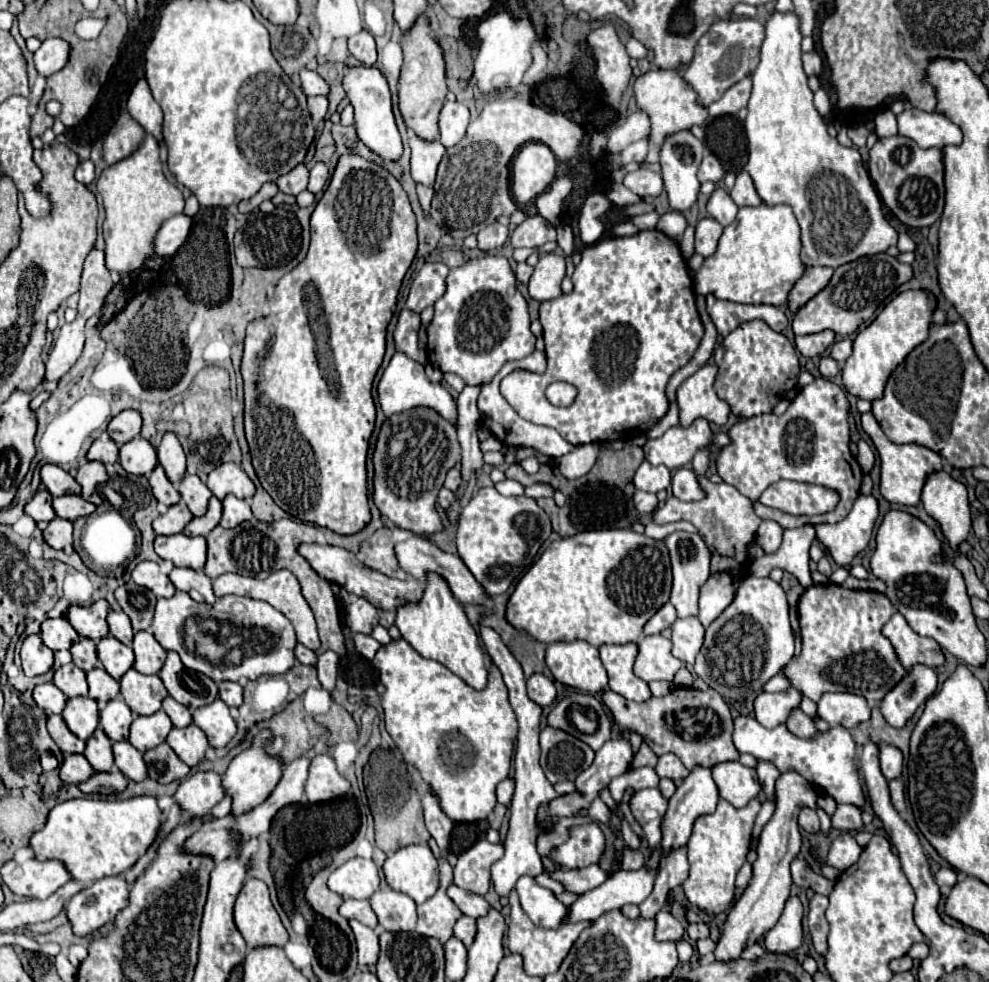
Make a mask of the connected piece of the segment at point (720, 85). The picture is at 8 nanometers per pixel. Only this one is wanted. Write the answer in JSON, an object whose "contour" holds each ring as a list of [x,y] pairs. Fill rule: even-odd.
{"contour":[[[730,19],[718,21],[710,27],[710,31],[698,41],[692,63],[684,71],[684,81],[698,95],[696,103],[708,107],[718,101],[734,83],[754,73],[760,55],[760,43],[764,39],[764,25],[756,19]]]}

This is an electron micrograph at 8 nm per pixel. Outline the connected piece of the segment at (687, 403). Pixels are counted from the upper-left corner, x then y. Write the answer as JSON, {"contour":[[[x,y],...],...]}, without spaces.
{"contour":[[[708,363],[678,387],[676,397],[678,397],[682,427],[688,427],[698,417],[706,417],[716,425],[724,425],[728,421],[730,407],[714,391],[716,373],[718,367],[714,363]]]}

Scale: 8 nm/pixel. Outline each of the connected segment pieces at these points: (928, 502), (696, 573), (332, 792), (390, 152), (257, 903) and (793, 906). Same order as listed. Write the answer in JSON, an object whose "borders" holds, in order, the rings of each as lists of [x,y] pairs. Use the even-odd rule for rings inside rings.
{"borders":[[[[948,471],[932,473],[922,489],[922,505],[926,513],[940,525],[948,545],[958,549],[970,533],[970,505],[966,487]]],[[[674,531],[664,541],[666,541],[666,547],[670,551],[672,575],[674,575],[670,603],[676,607],[678,617],[698,615],[700,585],[710,577],[710,551],[708,551],[708,547],[706,547],[706,543],[704,543],[704,539],[700,535],[686,533],[686,531]]],[[[320,753],[312,757],[308,769],[308,783],[306,783],[306,795],[310,803],[328,801],[346,795],[348,791],[350,791],[350,783],[338,773],[336,761],[328,753]]],[[[364,65],[348,69],[344,77],[344,91],[350,99],[350,105],[354,107],[354,127],[360,141],[366,147],[370,147],[376,155],[384,157],[386,161],[398,161],[402,157],[402,141],[400,141],[400,133],[392,113],[388,81],[382,75],[382,71],[376,67],[364,67]]],[[[250,877],[234,905],[234,921],[248,947],[284,945],[288,931],[282,925],[264,881]]],[[[790,897],[778,923],[766,931],[764,947],[770,953],[792,953],[802,945],[802,903],[798,897]]]]}

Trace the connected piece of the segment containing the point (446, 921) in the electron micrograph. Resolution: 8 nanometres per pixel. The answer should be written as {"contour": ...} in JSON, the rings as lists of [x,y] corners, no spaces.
{"contour":[[[440,851],[440,887],[438,891],[418,907],[416,931],[424,937],[436,937],[440,943],[446,943],[452,937],[452,927],[462,915],[456,903],[446,895],[448,885],[452,883],[452,867],[446,861],[446,853]]]}

